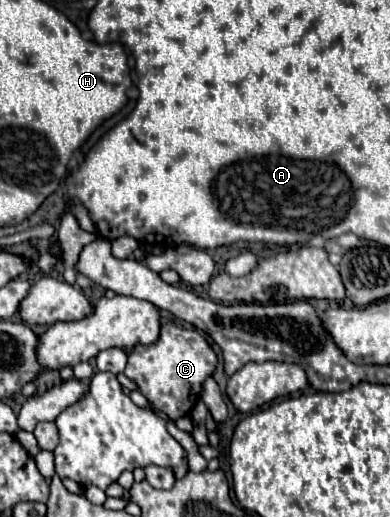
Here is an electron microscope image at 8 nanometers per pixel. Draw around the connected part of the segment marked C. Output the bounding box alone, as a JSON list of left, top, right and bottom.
[124,323,218,421]

